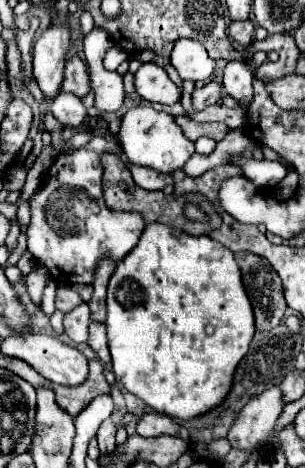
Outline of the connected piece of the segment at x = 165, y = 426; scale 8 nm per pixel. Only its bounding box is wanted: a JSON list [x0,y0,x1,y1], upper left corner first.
[136,412,190,440]

